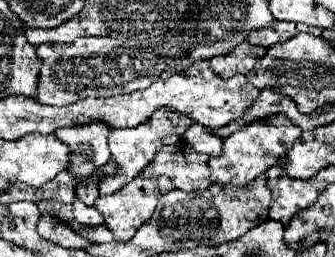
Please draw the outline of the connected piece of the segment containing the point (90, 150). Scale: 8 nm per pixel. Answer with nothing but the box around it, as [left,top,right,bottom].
[55,122,111,178]

